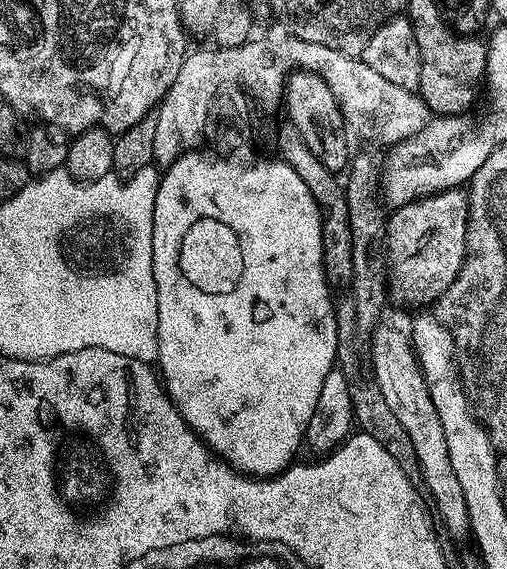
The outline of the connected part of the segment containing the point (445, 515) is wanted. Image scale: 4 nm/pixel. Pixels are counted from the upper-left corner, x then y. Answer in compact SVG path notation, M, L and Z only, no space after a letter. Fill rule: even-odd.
M379 324L374 327L374 333L369 335L368 342L370 342L370 358L368 354L368 362L374 365L374 370L372 369L372 377L374 379L374 383L378 385L380 388L380 392L384 395L384 401L388 403L388 408L392 408L392 413L396 415L396 420L400 420L400 425L405 428L408 432L408 436L412 439L412 448L416 448L416 460L420 464L420 472L422 473L422 480L421 485L424 487L426 486L425 493L428 495L430 493L429 501L432 503L434 501L434 506L438 509L438 514L442 517L442 522L446 525L445 533L450 536L459 536L458 534L466 534L470 528L470 521L468 520L468 504L464 504L464 491L460 489L460 480L456 480L456 472L452 468L452 460L448 460L448 440L444 440L444 428L440 424L440 416L436 412L436 404L432 404L432 396L430 395L430 385L426 383L424 380L424 376L422 375L422 369L418 366L418 356L414 353L414 344L413 341L407 333L405 329L397 330L394 326L385 326L385 324Z

